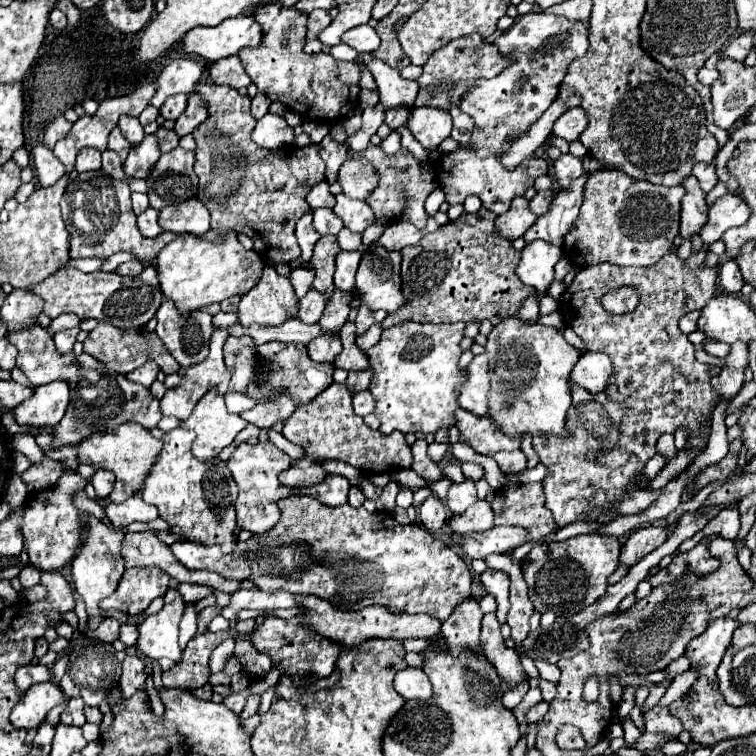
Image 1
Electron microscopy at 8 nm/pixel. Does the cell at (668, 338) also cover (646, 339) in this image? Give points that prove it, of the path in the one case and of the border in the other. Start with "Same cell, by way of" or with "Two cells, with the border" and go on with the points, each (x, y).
Same cell, by way of (657, 335)

